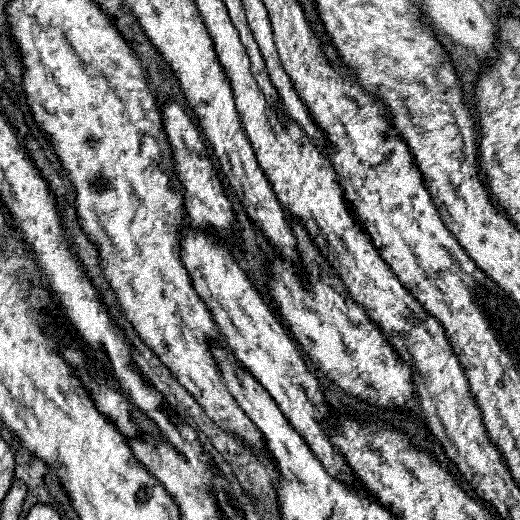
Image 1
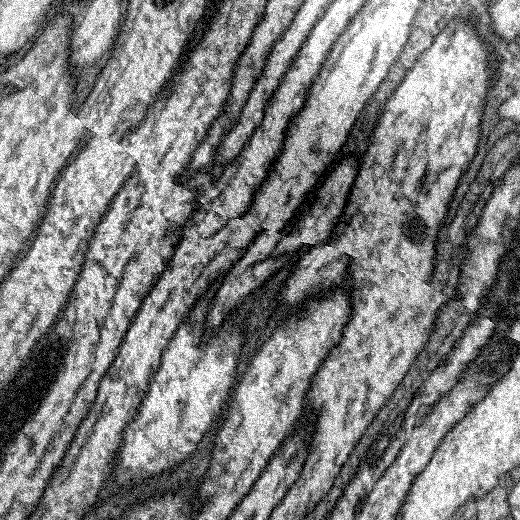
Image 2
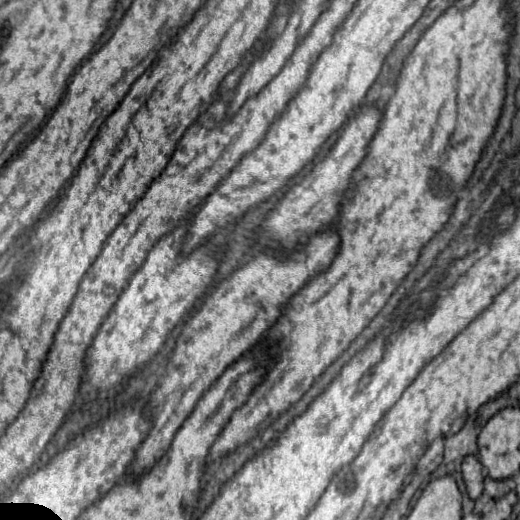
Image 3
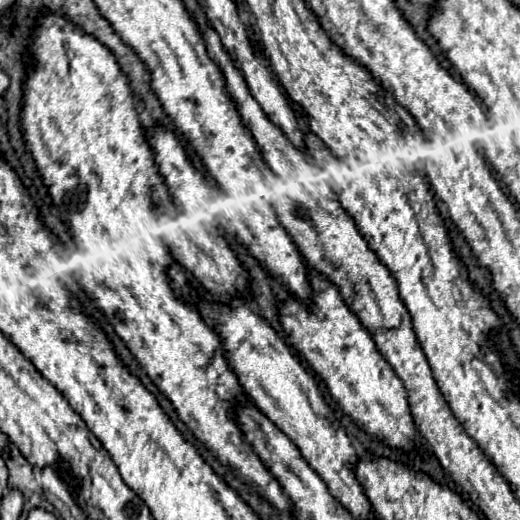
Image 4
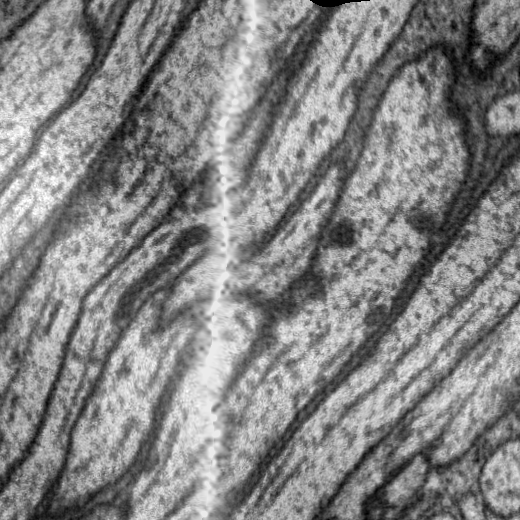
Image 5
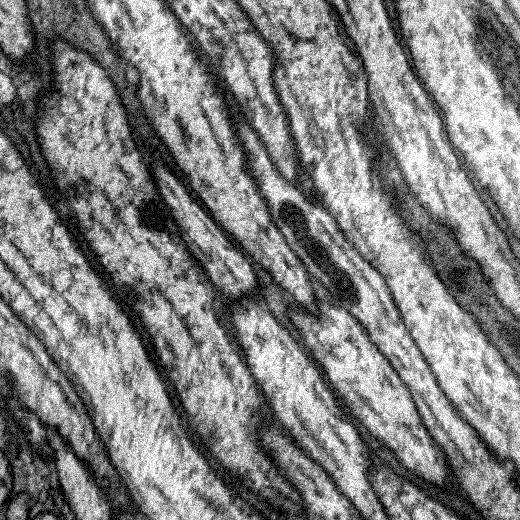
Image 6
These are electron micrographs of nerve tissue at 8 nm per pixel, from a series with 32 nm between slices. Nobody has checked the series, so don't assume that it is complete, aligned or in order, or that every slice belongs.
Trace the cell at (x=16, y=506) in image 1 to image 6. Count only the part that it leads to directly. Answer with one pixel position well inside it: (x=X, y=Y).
(x=17, y=509)

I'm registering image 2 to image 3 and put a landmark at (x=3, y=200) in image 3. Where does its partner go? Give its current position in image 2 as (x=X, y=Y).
(x=18, y=306)

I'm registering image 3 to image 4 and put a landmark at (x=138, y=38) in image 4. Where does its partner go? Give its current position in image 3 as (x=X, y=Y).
(x=398, y=24)

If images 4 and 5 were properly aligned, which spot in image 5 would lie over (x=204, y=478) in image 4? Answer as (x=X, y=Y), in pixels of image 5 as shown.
(x=258, y=499)

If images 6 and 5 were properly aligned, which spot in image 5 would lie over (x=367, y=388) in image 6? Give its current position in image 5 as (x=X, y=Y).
(x=114, y=432)

